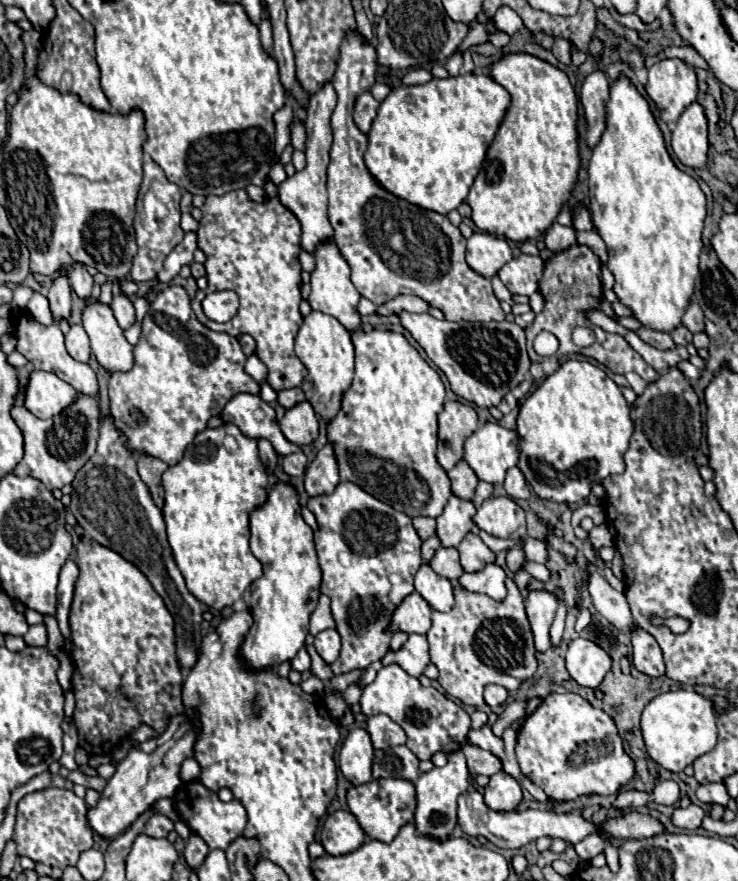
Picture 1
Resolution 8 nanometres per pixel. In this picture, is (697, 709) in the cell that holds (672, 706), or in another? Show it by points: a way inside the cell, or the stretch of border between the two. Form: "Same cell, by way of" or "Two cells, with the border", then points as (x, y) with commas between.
Same cell, by way of (685, 715)

